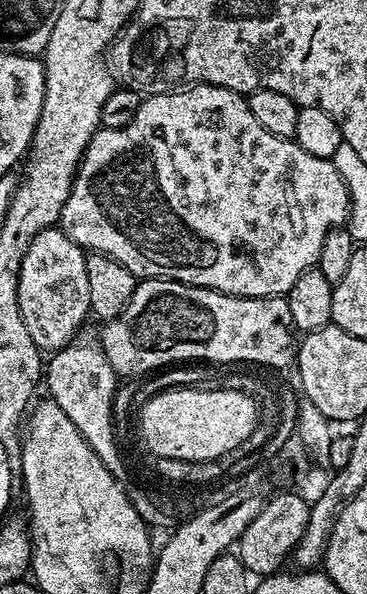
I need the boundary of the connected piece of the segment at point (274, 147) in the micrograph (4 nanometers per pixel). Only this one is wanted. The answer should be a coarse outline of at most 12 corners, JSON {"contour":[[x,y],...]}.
{"contour":[[239,91],[149,99],[58,224],[137,280],[287,296],[349,221]]}

